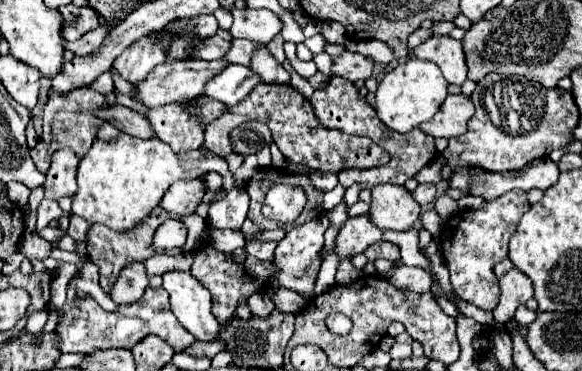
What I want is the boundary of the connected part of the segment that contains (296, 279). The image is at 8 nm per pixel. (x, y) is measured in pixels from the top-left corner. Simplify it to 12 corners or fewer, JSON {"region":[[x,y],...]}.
{"region":[[328,216],[294,226],[278,242],[276,280],[312,298]]}

